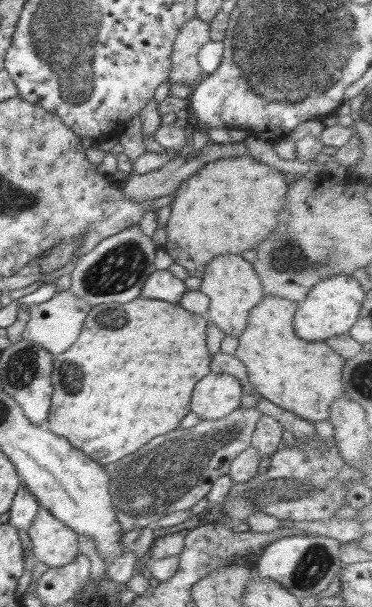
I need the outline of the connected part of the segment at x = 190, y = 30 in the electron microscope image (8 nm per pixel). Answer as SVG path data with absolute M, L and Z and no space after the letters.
M198 17L191 18L182 26L171 55L172 68L168 82L190 85L207 76L198 63L200 48L211 41L209 24Z

